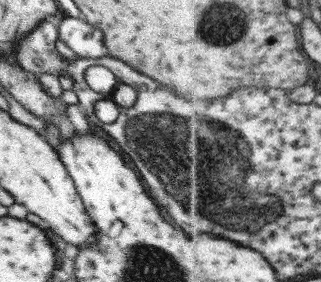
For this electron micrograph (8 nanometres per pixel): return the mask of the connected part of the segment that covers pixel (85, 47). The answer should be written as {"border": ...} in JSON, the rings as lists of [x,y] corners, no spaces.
{"border":[[[64,17],[57,29],[58,39],[80,59],[102,59],[106,57],[106,48],[102,32],[94,26],[88,26],[84,20]]]}

